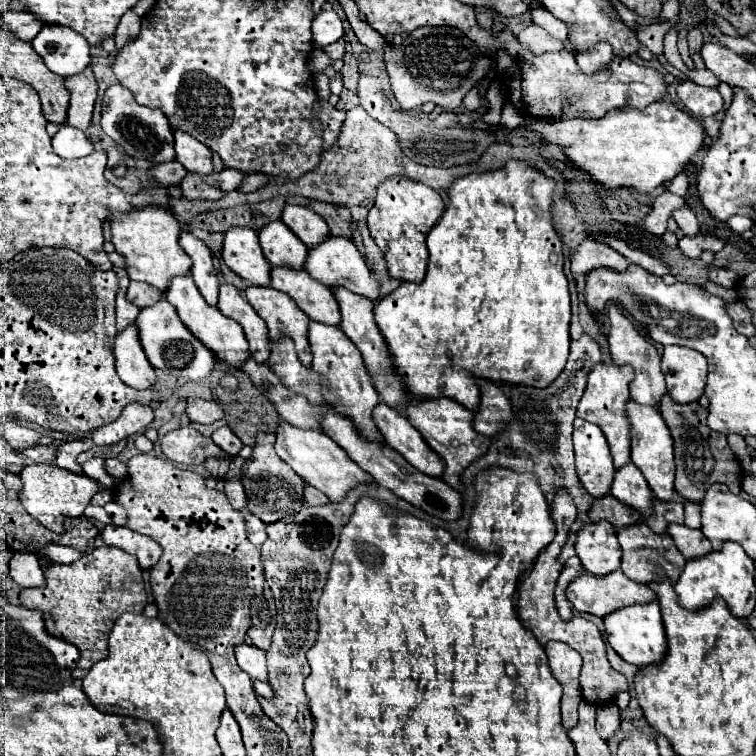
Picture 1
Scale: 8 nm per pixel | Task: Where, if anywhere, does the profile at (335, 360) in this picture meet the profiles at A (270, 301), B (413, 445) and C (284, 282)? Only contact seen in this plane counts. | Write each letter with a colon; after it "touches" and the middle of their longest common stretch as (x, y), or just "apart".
A: touches (308, 342)
B: touches (375, 423)
C: touches (323, 322)

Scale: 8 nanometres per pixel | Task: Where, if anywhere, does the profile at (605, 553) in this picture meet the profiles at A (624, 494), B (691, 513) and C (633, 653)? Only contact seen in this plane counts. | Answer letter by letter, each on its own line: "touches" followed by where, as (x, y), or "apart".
A: apart
B: apart
C: apart

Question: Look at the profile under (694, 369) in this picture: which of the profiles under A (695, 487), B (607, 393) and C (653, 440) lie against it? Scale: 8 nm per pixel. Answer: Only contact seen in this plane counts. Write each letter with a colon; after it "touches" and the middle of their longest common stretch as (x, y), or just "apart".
A: touches (679, 402)
B: apart
C: apart

